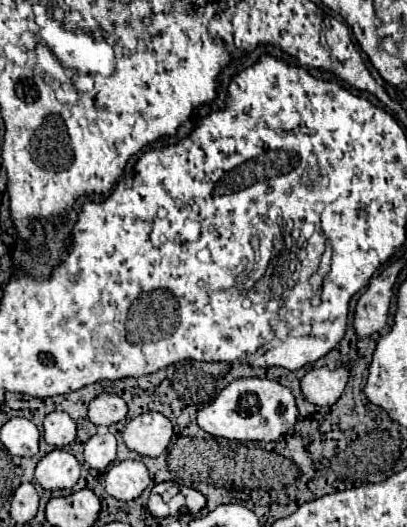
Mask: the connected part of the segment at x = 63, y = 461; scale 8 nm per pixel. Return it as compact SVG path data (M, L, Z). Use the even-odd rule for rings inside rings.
M53 450L39 460L35 468L35 480L49 492L69 490L79 480L81 466L73 454L63 450Z

